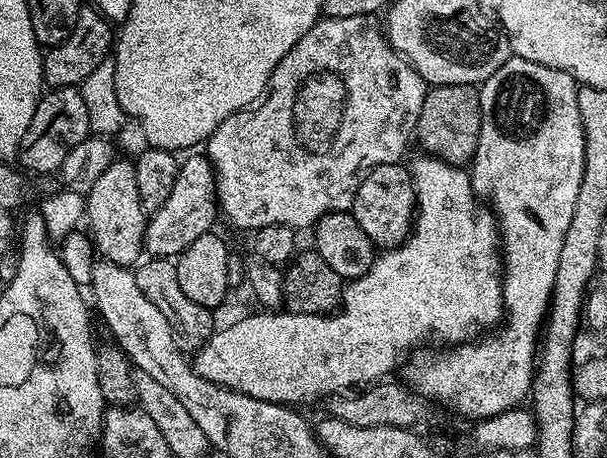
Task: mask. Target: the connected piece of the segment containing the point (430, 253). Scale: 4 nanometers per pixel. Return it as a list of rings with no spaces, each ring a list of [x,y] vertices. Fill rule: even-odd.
[[[418,154],[414,161],[408,164],[410,175],[414,177],[414,193],[418,196],[416,205],[416,215],[410,230],[403,244],[397,248],[385,249],[381,254],[375,255],[372,266],[368,274],[360,278],[349,281],[342,289],[342,302],[340,310],[335,310],[327,315],[320,314],[300,314],[299,312],[288,312],[285,310],[259,311],[259,316],[246,316],[243,320],[238,320],[235,324],[230,324],[227,328],[219,327],[208,338],[208,342],[203,348],[199,348],[192,356],[192,367],[195,372],[200,373],[208,382],[219,384],[225,388],[231,388],[237,392],[248,394],[252,398],[260,398],[264,402],[273,404],[285,404],[287,406],[302,406],[298,404],[310,404],[313,400],[321,401],[323,398],[335,394],[345,393],[347,390],[358,390],[363,386],[369,386],[381,381],[411,350],[425,345],[429,336],[434,338],[444,338],[446,342],[463,343],[466,339],[473,337],[480,328],[486,328],[492,324],[497,325],[503,319],[504,309],[502,306],[502,253],[500,251],[500,233],[498,231],[498,221],[494,219],[493,212],[489,207],[480,205],[479,197],[474,195],[474,187],[470,181],[470,173],[465,167],[449,164],[443,160],[437,160],[434,156]]]

